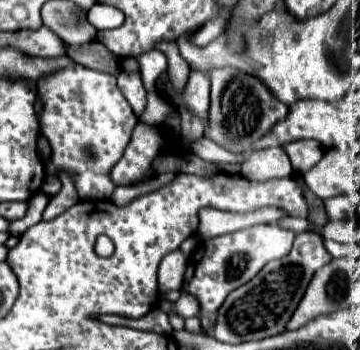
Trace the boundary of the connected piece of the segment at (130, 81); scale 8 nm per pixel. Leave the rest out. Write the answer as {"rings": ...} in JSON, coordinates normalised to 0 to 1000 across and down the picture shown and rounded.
{"rings":[[[333,203],[328,214],[328,249],[344,266],[344,277],[356,283],[367,317],[389,334],[406,311],[406,254],[394,243],[394,226],[378,203]]]}

